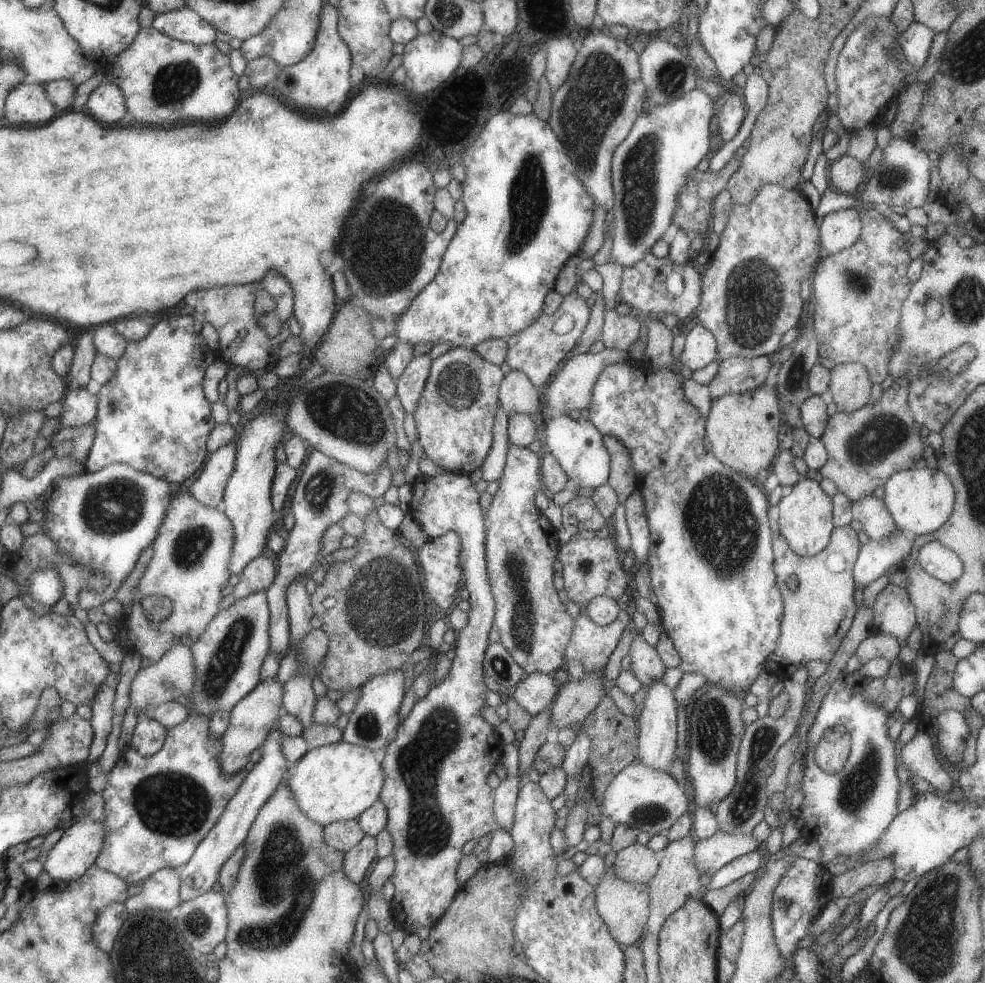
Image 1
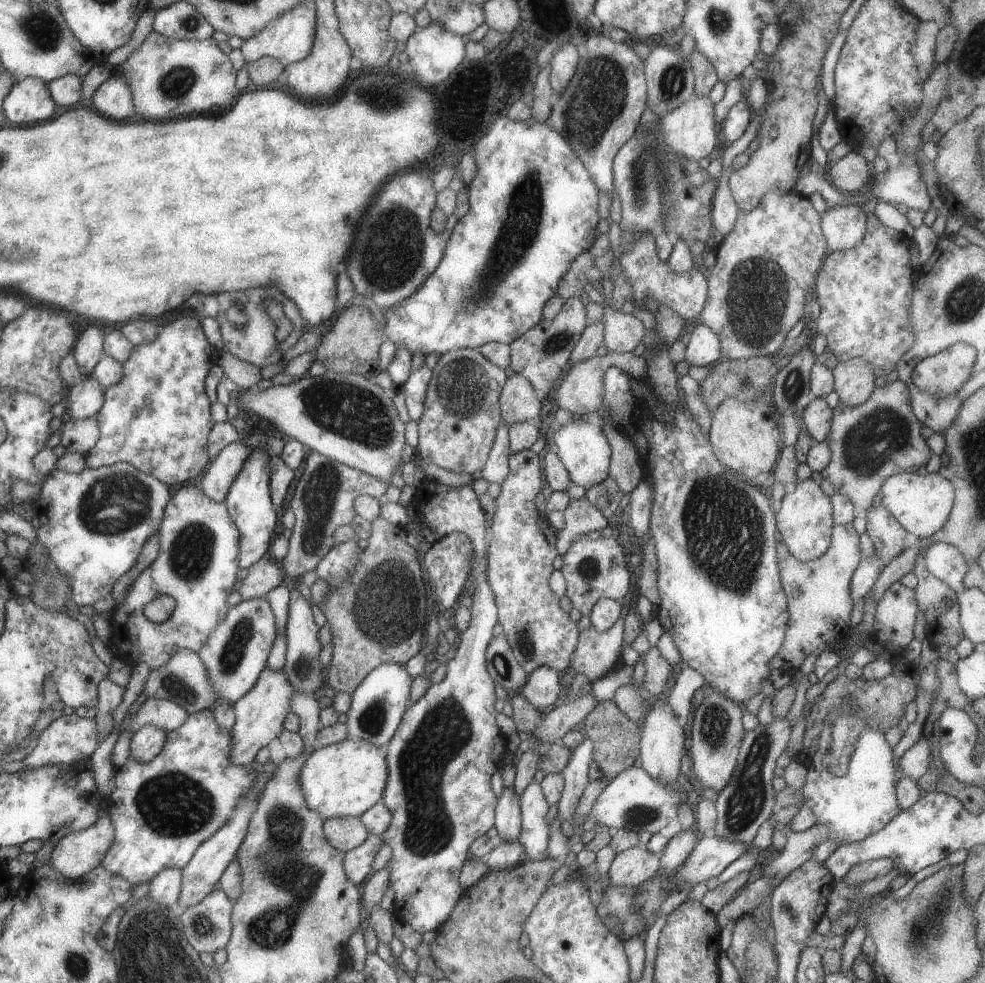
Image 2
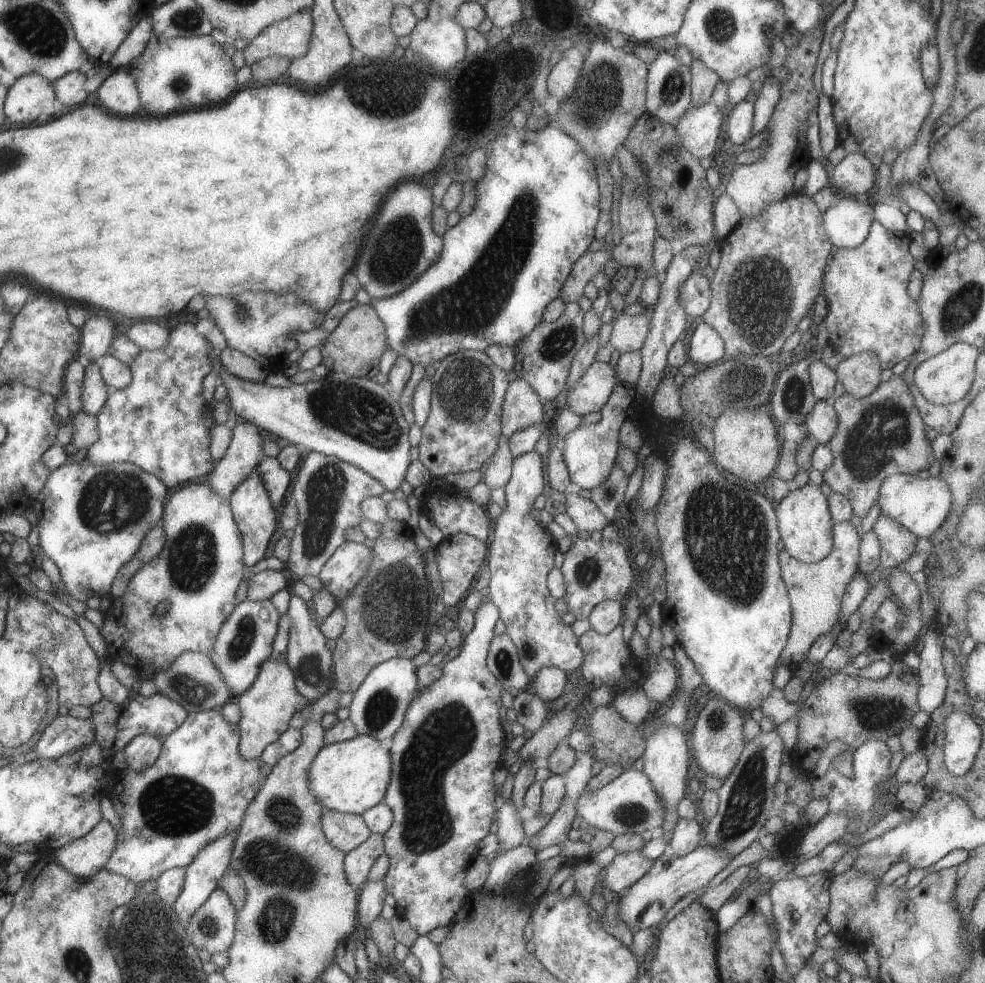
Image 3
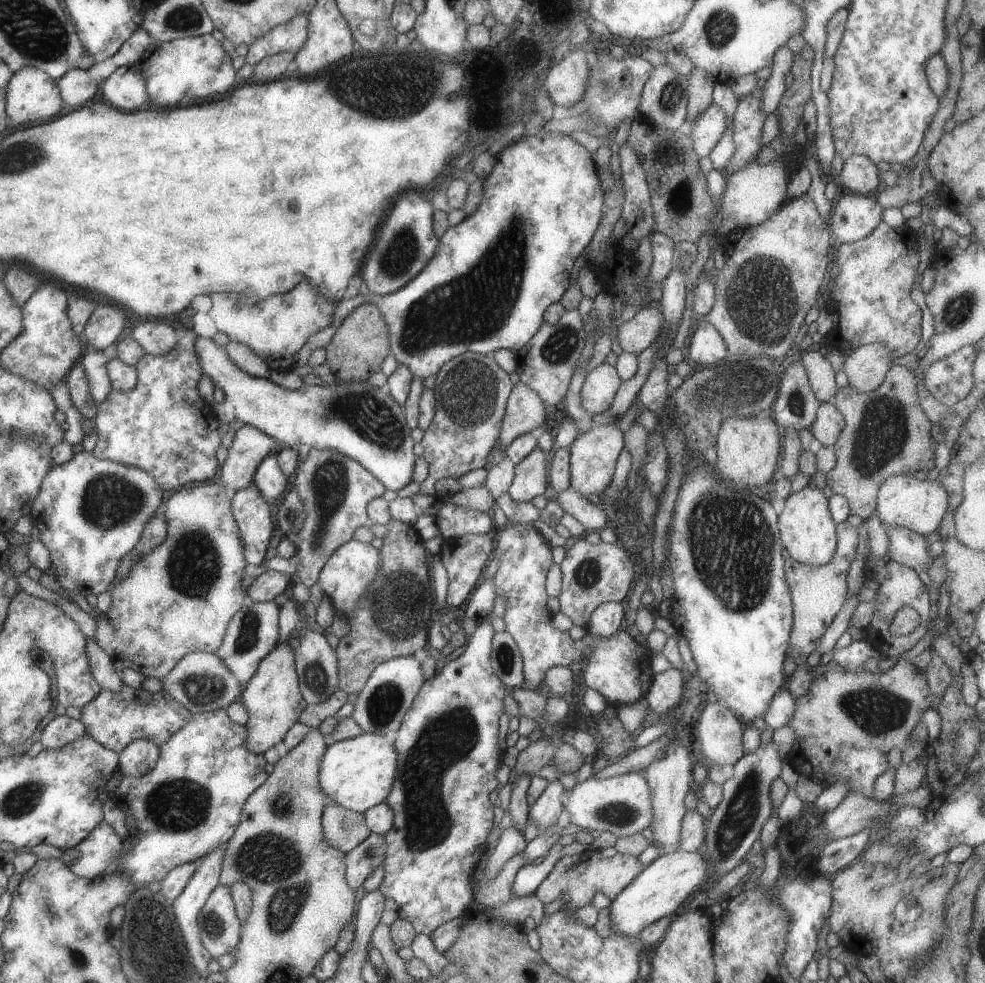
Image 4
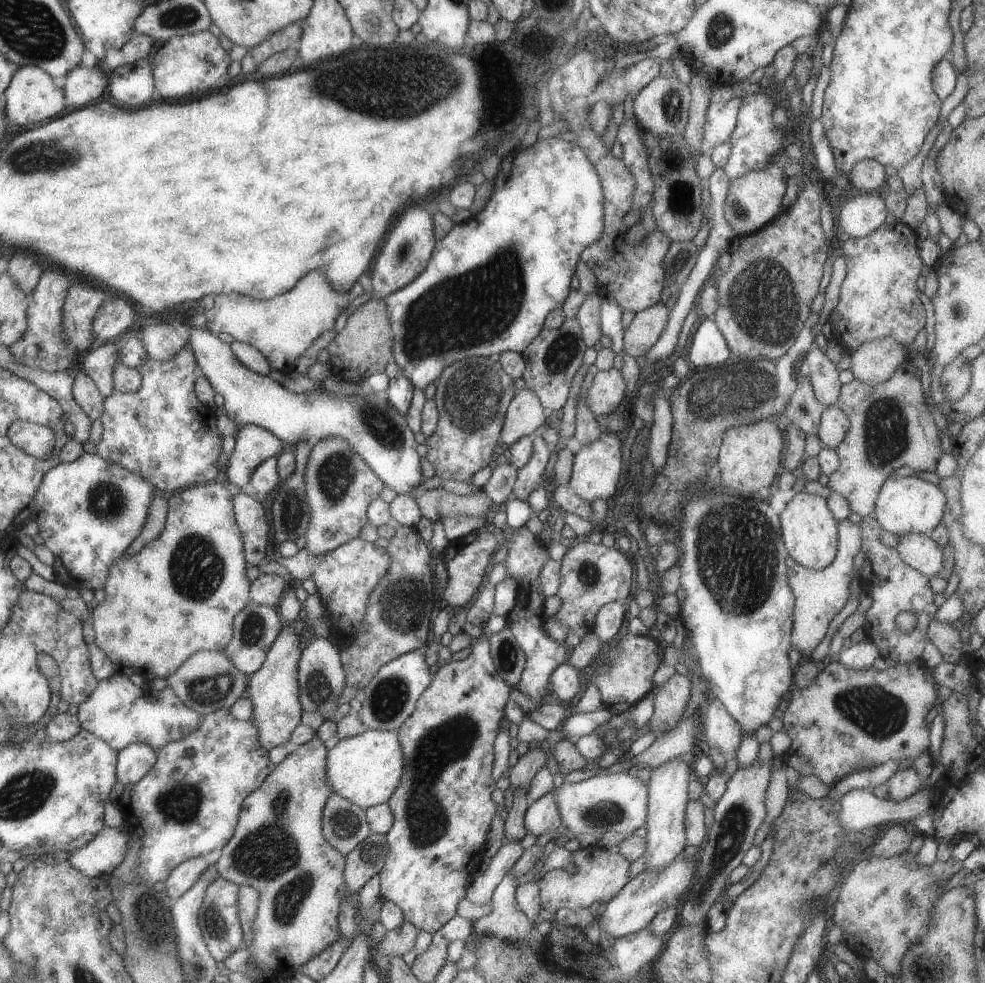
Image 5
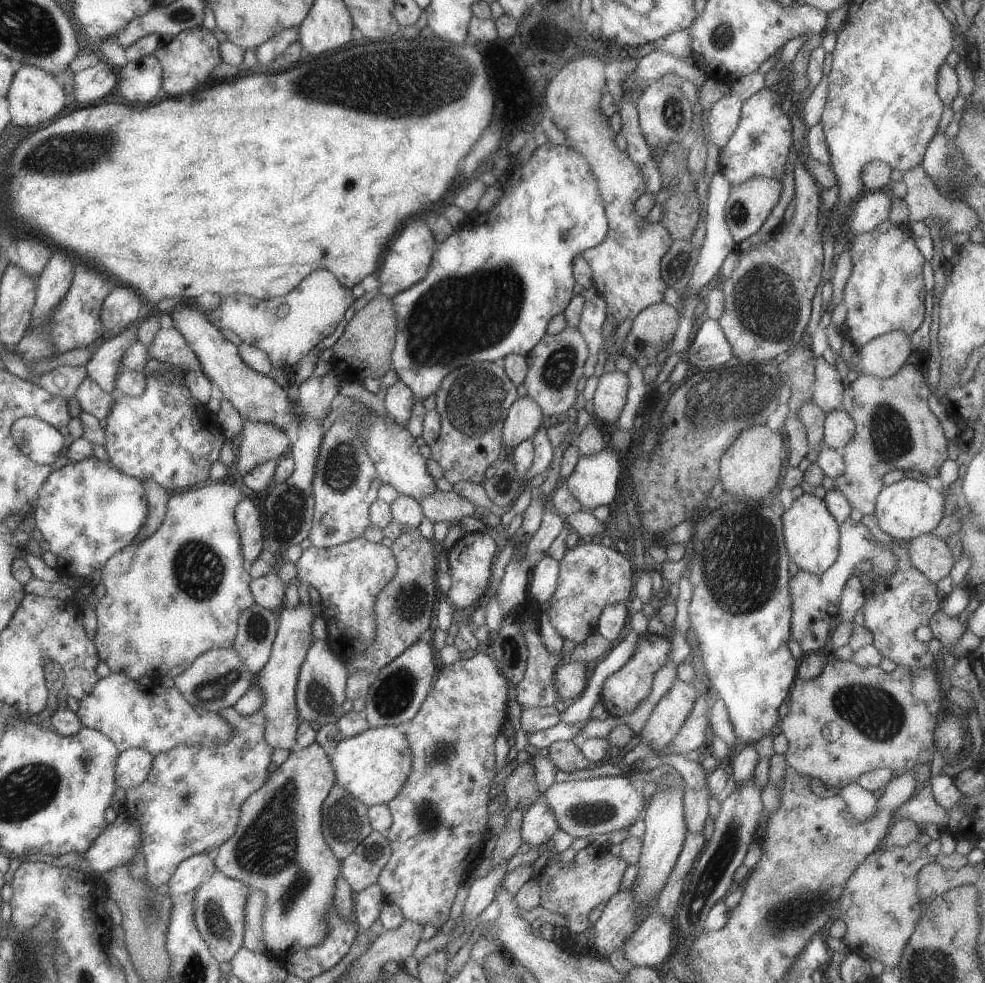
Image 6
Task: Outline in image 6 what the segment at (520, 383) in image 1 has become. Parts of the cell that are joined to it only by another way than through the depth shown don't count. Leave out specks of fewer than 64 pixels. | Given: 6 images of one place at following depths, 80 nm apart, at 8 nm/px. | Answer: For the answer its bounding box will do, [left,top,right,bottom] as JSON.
[502,396,541,450]

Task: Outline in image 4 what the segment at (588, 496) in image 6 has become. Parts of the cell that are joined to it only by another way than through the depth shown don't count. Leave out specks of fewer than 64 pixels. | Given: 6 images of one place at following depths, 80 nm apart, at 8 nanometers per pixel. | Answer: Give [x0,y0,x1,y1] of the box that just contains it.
[569,424,624,497]

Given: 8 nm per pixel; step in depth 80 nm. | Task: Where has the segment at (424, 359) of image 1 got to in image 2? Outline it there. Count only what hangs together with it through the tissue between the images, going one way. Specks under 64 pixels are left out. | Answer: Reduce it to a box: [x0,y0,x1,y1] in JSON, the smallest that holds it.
[397,364,431,422]

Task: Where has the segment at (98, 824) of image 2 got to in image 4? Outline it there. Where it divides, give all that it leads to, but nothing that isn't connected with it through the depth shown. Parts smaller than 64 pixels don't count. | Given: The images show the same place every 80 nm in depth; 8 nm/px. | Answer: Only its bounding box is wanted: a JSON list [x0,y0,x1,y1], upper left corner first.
[62,822,123,880]

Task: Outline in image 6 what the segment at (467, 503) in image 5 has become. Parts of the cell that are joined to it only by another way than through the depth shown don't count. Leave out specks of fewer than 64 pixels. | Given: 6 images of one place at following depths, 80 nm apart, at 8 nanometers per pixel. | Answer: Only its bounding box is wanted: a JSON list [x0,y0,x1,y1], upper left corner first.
[417,490,476,524]

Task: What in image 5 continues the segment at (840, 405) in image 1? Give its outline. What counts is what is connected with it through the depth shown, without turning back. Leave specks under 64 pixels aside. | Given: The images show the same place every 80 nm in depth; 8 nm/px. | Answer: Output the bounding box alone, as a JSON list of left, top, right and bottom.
[849,338,905,385]

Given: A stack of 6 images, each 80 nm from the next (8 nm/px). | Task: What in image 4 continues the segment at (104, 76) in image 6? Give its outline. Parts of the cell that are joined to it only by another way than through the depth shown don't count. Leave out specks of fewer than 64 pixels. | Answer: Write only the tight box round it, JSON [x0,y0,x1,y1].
[58,69,99,106]

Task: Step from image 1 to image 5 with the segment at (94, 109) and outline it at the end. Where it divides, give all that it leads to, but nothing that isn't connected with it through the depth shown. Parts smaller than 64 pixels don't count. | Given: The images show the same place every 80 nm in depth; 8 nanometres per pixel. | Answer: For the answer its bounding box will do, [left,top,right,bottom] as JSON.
[107,57,156,109]

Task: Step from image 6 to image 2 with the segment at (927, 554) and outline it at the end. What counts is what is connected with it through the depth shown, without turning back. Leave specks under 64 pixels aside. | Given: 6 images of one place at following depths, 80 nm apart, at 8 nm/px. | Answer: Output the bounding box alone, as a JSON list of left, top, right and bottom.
[865,504,906,569]

